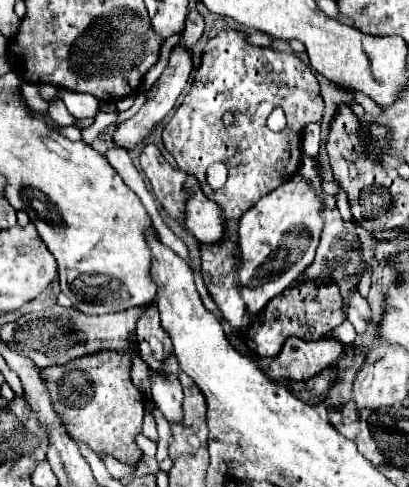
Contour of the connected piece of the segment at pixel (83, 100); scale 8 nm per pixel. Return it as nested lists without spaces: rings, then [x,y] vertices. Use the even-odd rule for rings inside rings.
[[[59,89],[59,95],[63,99],[63,103],[67,105],[69,113],[83,121],[83,119],[93,119],[97,113],[99,113],[99,99],[93,97],[93,95],[87,95],[87,93],[69,93],[65,89]]]

